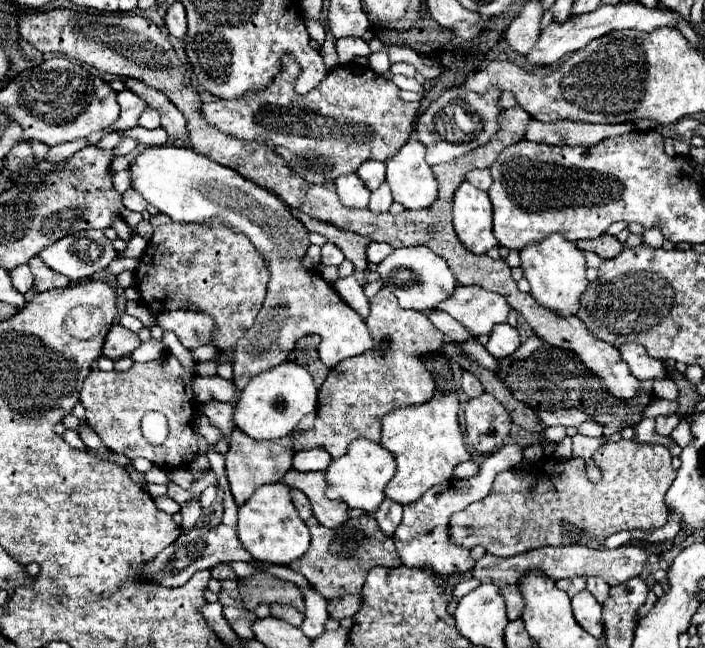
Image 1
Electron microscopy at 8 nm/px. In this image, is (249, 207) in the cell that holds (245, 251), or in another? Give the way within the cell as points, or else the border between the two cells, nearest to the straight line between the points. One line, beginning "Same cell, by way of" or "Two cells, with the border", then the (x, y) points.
Two cells, with the border (221, 219), (235, 232), (242, 232), (248, 236), (248, 239), (251, 239), (251, 242), (253, 242), (257, 250), (267, 261), (268, 267)

